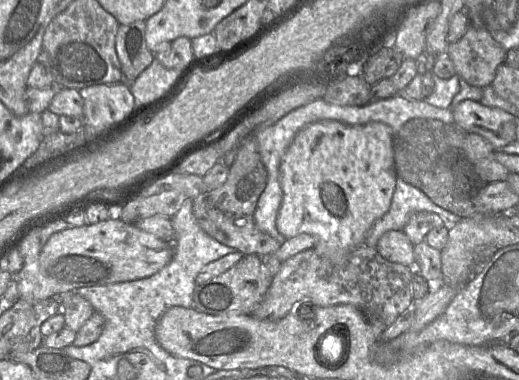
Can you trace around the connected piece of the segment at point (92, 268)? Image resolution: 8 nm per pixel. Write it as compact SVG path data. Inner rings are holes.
M108 219L96 224L68 227L50 236L39 257L39 271L26 274L24 266L17 273L19 297L43 300L56 294L86 286L137 280L151 276L173 258L171 243L122 219Z

